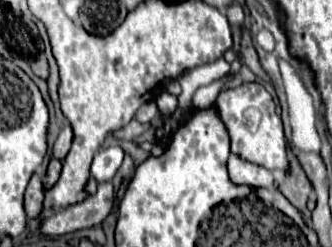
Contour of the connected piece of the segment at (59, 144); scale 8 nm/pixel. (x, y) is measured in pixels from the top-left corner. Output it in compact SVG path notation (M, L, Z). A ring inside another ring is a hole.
M71 125L63 127L57 141L55 141L55 149L53 149L53 157L57 159L63 159L67 153L69 153L69 147L71 147L71 141L73 141L73 129Z

